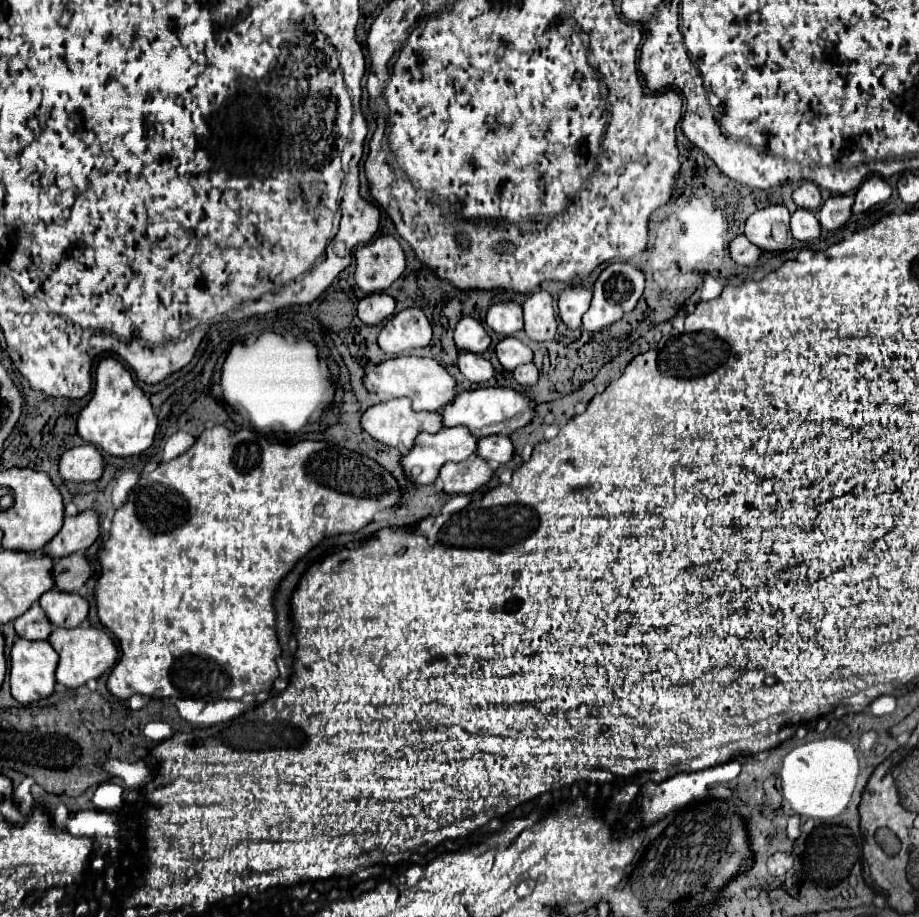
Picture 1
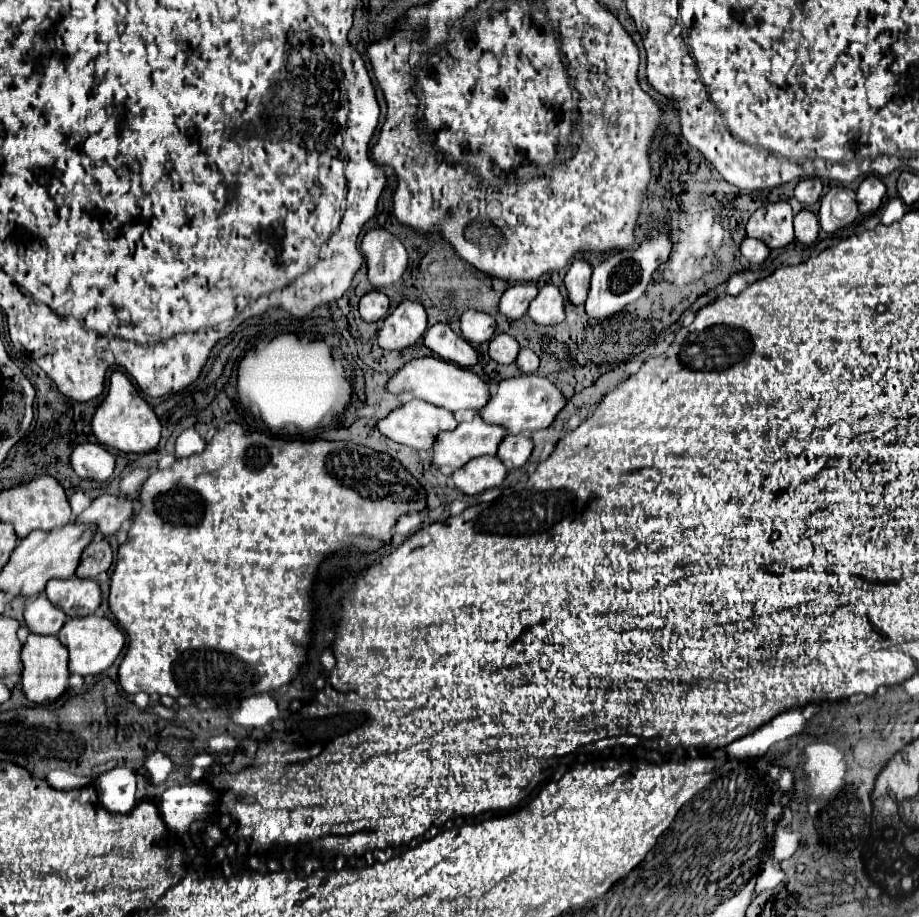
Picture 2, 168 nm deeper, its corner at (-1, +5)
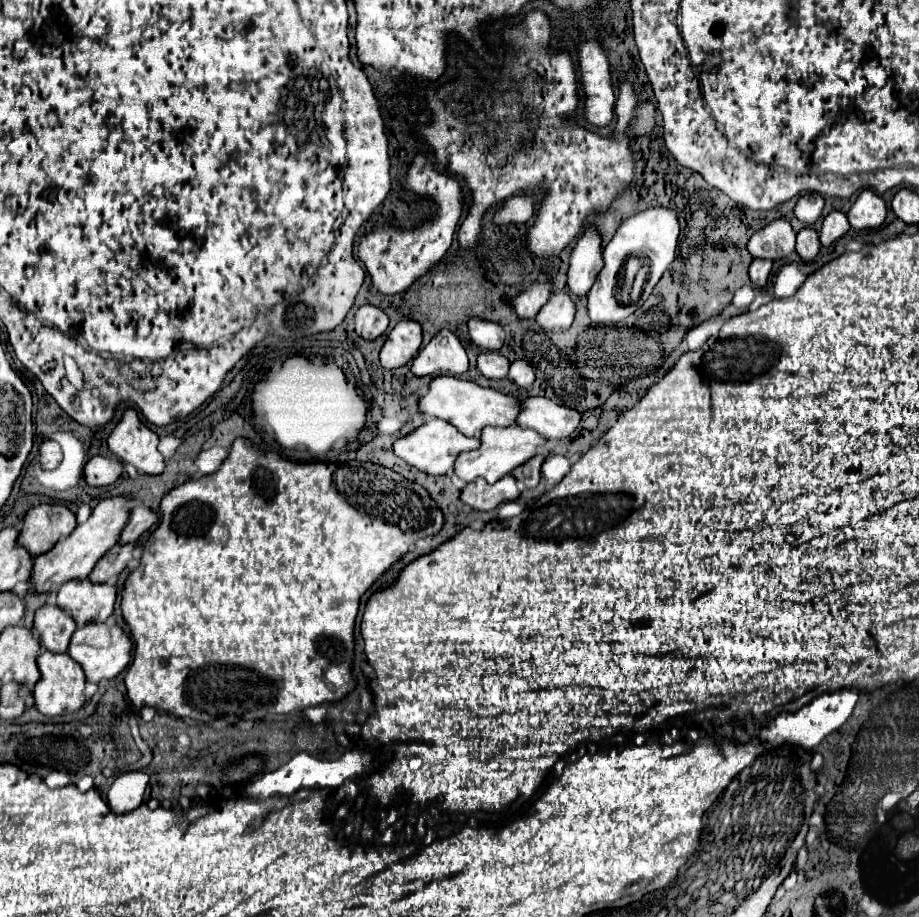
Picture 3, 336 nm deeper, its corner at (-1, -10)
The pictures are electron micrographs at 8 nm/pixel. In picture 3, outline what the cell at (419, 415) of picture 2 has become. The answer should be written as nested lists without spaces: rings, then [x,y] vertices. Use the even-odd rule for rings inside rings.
[[[433,418],[433,420],[425,422],[423,426],[419,426],[415,432],[411,432],[409,436],[397,440],[393,450],[399,458],[403,458],[407,464],[415,466],[417,470],[421,470],[425,474],[431,474],[431,476],[443,476],[443,474],[453,472],[453,464],[455,464],[459,452],[475,450],[475,448],[479,448],[479,444],[481,444],[479,438],[467,438],[455,426],[451,426],[449,422]]]

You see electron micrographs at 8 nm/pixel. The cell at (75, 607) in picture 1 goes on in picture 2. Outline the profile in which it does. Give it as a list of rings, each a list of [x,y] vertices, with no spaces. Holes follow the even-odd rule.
[[[51,579],[45,595],[53,605],[63,609],[69,619],[91,615],[101,603],[101,591],[95,579]]]

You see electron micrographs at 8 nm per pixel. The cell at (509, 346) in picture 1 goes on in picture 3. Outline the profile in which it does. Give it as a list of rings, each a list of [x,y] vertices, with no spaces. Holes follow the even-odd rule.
[[[483,352],[477,356],[477,368],[487,378],[507,378],[509,360],[497,352]]]

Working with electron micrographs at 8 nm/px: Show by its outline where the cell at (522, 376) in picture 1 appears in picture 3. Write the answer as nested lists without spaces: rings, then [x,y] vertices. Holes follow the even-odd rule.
[[[515,360],[509,368],[509,380],[521,388],[529,388],[535,380],[535,372],[525,360]]]

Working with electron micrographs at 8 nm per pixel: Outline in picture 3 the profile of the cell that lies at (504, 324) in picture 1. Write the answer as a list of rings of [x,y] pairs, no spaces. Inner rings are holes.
[[[535,282],[525,292],[521,292],[513,300],[513,306],[519,318],[533,318],[541,310],[541,306],[549,300],[551,290],[553,290],[551,282]]]

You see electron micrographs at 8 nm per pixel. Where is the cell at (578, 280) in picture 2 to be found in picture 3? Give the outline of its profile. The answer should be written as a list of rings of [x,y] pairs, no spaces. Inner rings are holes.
[[[587,226],[583,236],[577,240],[573,252],[571,252],[571,266],[569,266],[569,280],[567,286],[575,296],[585,296],[597,274],[603,268],[603,258],[601,258],[601,234],[595,226]]]

